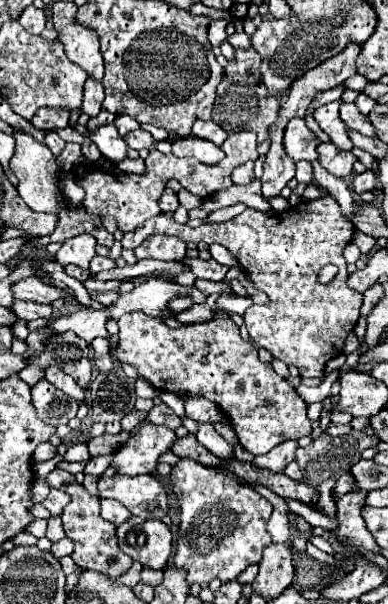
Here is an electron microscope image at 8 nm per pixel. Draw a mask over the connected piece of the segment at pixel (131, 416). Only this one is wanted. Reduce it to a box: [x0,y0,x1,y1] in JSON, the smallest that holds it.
[120,409,148,431]

